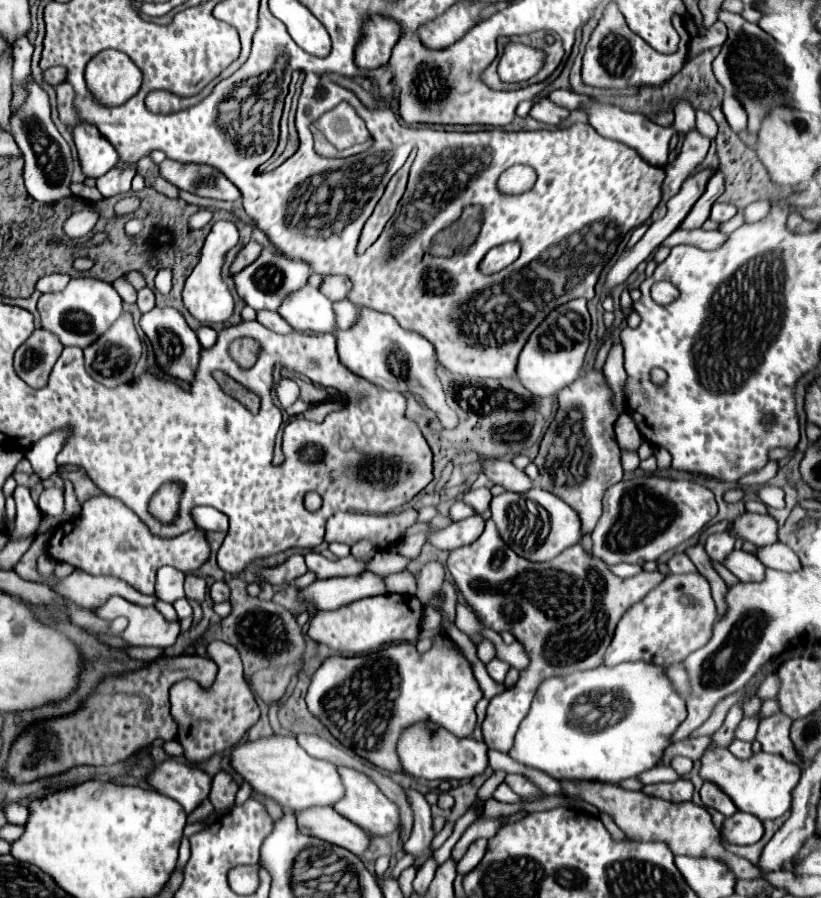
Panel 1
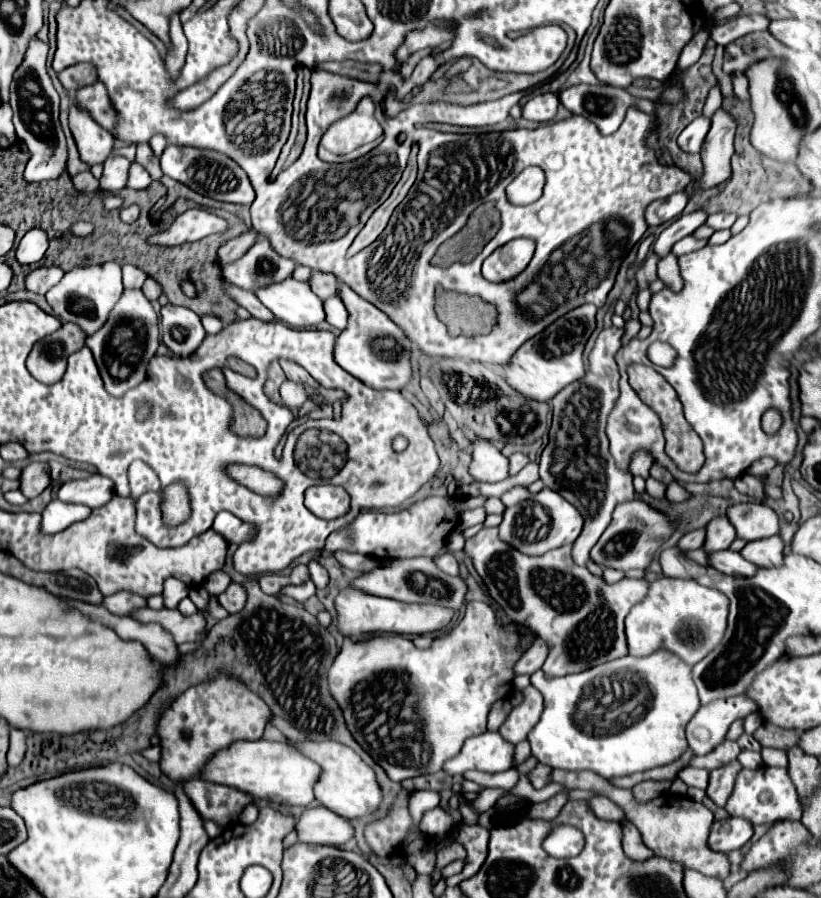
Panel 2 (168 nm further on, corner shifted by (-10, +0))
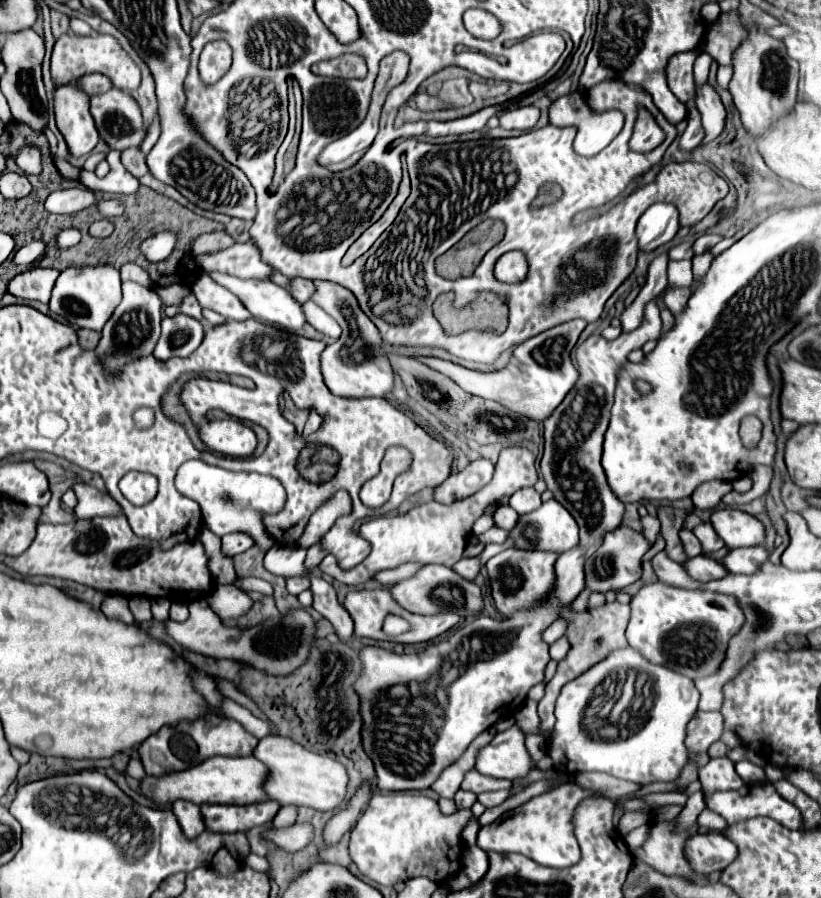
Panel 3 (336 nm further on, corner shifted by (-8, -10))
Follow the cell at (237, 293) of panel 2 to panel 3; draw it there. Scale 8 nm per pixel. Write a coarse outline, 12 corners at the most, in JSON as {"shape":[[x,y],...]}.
{"shape":[[208,276],[194,282],[202,308],[226,320],[248,320],[252,314],[232,292]]}

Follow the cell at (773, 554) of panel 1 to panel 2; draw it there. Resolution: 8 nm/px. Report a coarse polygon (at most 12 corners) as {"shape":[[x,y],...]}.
{"shape":[[780,536],[748,542],[740,554],[758,568],[784,560]]}

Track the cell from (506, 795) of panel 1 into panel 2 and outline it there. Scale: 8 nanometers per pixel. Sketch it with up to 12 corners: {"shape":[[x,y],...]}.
{"shape":[[594,796],[588,806],[598,818],[622,822],[622,812],[612,800]]}

